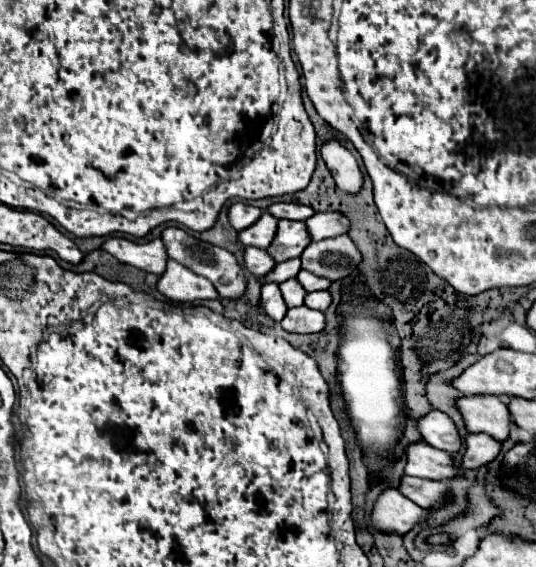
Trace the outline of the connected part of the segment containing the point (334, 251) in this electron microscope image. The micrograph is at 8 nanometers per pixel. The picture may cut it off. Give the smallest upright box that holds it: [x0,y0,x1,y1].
[302,236,360,280]

